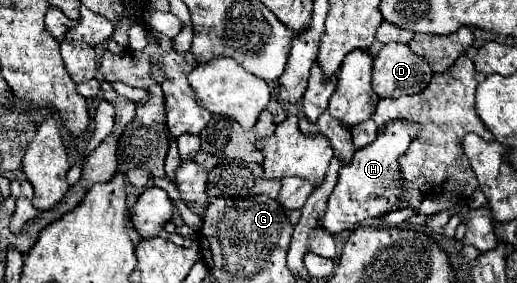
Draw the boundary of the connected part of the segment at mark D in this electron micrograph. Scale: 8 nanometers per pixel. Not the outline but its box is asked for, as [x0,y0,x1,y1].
[372,42,432,98]

